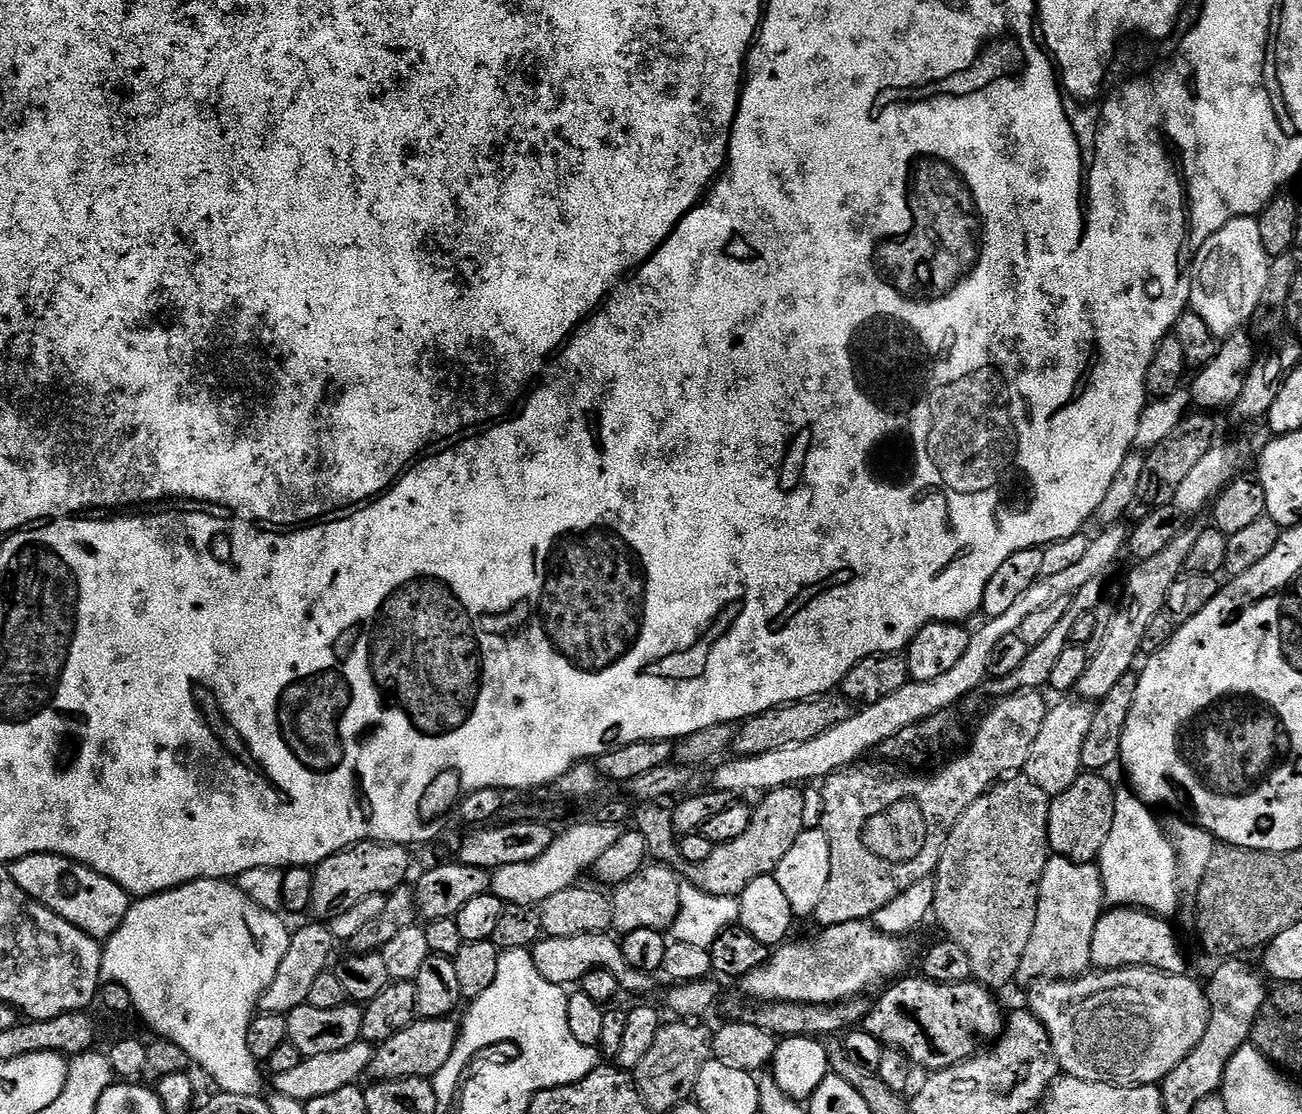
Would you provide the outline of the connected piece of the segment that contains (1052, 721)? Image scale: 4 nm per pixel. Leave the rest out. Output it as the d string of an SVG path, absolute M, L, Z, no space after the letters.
M1064 698L1061 704L1053 703L1049 707L1046 718L1042 722L1042 730L1038 730L1038 738L1034 738L1034 746L1030 746L1030 756L1026 758L1023 775L1038 786L1050 798L1070 790L1074 782L1082 775L1082 742L1090 732L1090 722L1094 711L1091 703L1079 698Z

